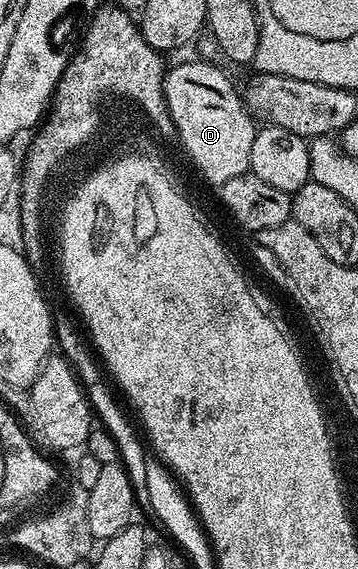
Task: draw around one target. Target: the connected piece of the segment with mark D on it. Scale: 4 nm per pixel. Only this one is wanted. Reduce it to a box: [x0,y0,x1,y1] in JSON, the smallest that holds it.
[164,61,256,187]

